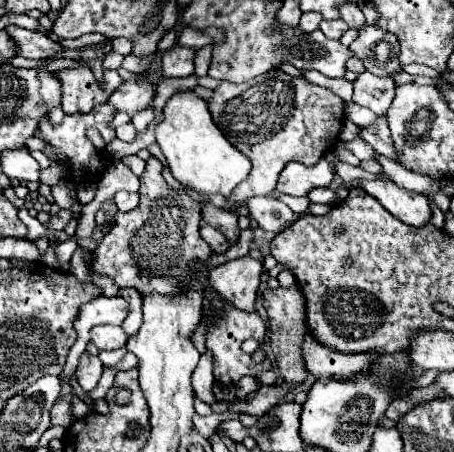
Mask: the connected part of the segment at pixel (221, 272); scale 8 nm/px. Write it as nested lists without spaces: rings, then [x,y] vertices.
[[[244,255],[240,259],[214,267],[210,275],[210,287],[214,287],[214,291],[220,291],[220,295],[226,297],[226,301],[234,303],[234,307],[252,311],[258,297],[258,287],[262,283],[262,273],[262,261]]]

